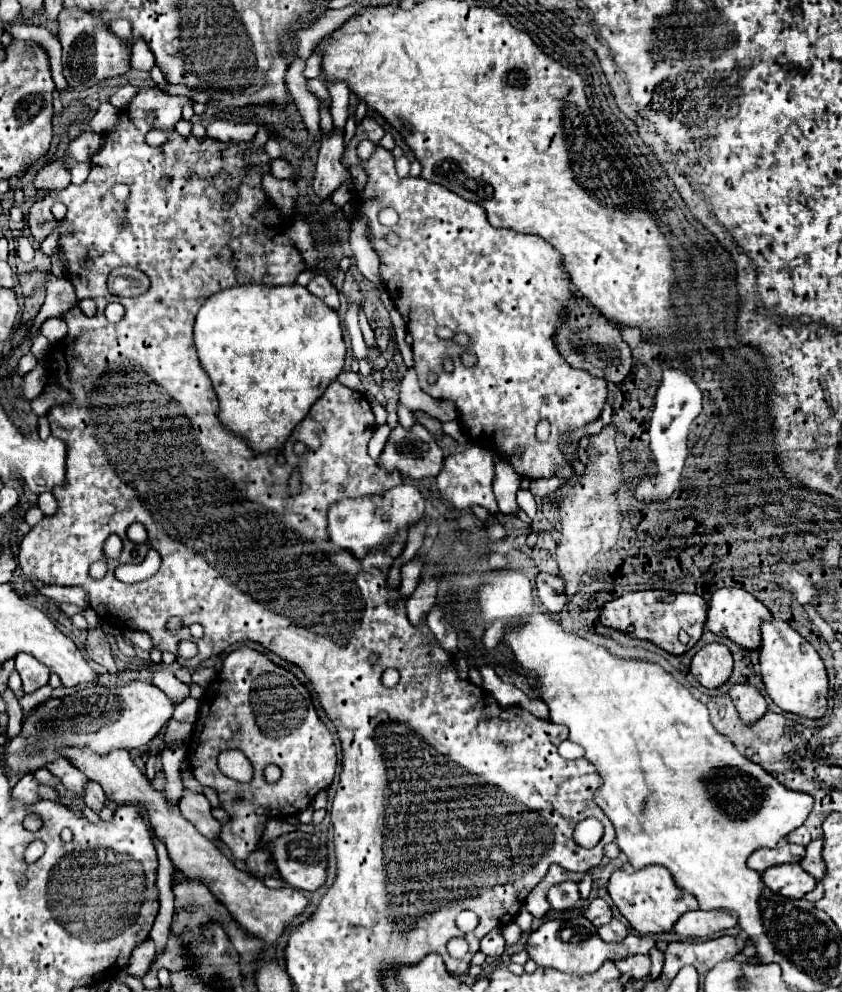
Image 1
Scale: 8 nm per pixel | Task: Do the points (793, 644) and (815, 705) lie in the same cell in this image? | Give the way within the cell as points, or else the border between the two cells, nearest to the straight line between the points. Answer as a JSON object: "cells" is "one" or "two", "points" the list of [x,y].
{"cells":"one","points":[[794,676]]}

